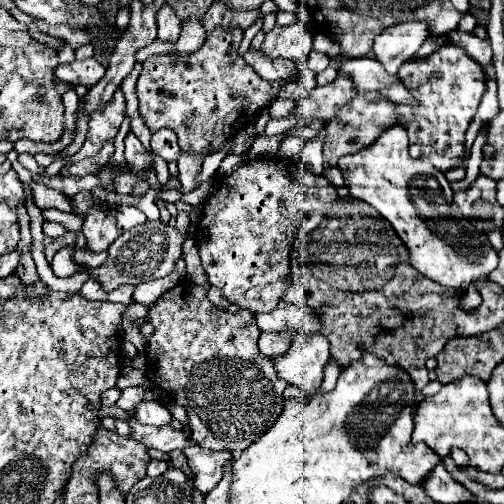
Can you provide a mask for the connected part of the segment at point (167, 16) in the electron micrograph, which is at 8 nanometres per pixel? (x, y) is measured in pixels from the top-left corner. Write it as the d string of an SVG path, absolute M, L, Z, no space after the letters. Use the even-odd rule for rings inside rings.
M163 6L157 12L157 26L159 26L159 40L163 42L177 42L179 32L181 32L181 20L173 12L171 6Z

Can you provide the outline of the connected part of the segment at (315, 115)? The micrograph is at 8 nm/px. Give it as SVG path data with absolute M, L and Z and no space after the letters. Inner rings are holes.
M339 76L335 82L323 86L323 88L315 88L311 92L309 98L305 98L303 102L299 102L295 106L295 114L309 118L309 120L327 120L335 114L335 110L339 106L343 106L349 98L353 98L353 84L343 76Z

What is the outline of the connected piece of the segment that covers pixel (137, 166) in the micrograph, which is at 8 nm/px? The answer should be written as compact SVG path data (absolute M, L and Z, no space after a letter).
M129 132L125 138L125 160L131 164L131 170L135 174L141 174L141 172L147 172L153 168L151 154L143 148L143 144L139 142L139 138L133 132Z

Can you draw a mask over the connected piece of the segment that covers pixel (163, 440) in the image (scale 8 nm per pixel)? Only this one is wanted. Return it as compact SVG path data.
M131 416L129 424L131 424L131 438L139 440L147 448L171 452L179 446L193 446L193 442L187 438L187 434L183 430L173 430L171 426L161 426L161 428L145 426L145 424L139 424L133 416Z

